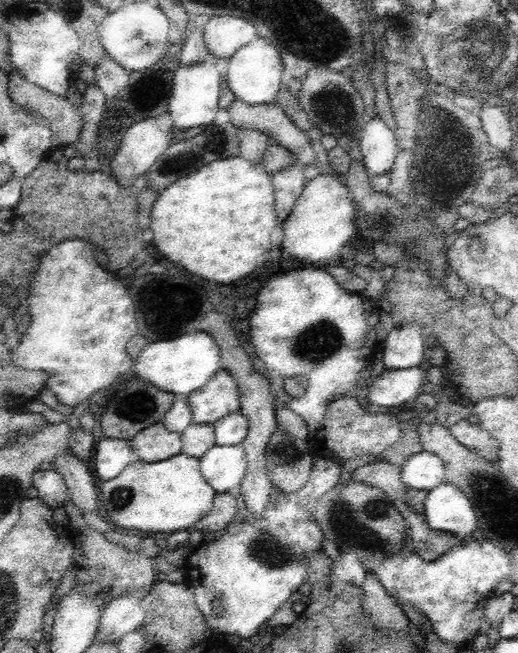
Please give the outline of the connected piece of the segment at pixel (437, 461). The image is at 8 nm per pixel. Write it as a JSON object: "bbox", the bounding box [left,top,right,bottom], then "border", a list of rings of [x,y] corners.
{"bbox":[401,449,444,490],"border":[[[422,449],[401,466],[402,482],[416,490],[432,490],[444,480],[444,462],[433,452]]]}

